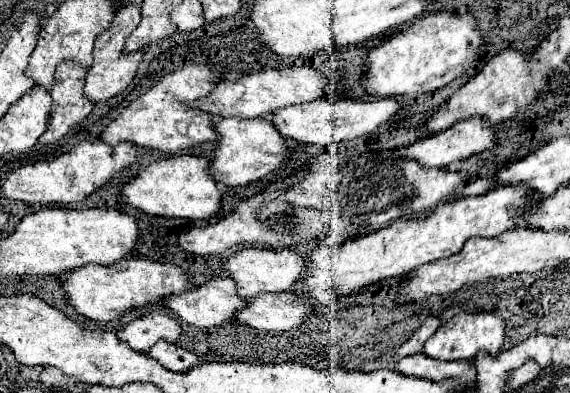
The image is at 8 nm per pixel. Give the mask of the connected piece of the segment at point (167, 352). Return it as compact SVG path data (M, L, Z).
M164 340L156 342L156 346L152 346L152 350L148 352L148 356L154 358L154 360L158 360L164 368L168 368L172 372L186 372L192 366L204 362L194 352L184 350L184 348L176 346L176 344L170 344L170 342L164 342Z

